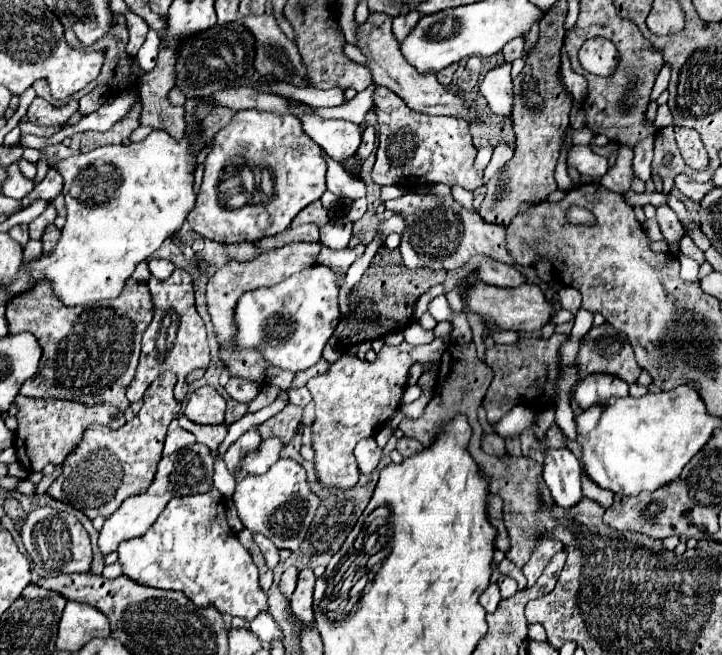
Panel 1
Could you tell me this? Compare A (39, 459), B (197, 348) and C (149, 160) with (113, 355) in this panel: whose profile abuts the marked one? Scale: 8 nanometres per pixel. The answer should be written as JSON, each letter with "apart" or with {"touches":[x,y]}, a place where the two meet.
{"A":{"touches":[73,400]},"B":{"touches":[141,347]},"C":{"touches":[80,304]}}

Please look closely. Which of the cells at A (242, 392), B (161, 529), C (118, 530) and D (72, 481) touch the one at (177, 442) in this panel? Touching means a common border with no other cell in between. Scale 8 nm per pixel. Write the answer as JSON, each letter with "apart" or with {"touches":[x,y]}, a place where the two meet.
{"A":"apart","B":"apart","C":{"touches":[179,449]},"D":{"touches":[166,434]}}

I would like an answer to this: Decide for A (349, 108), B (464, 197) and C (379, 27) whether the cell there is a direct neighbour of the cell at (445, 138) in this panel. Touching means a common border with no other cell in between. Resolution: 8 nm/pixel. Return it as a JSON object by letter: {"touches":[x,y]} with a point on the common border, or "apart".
{"A":{"touches":[372,95]},"B":{"touches":[462,187]},"C":{"touches":[416,110]}}

